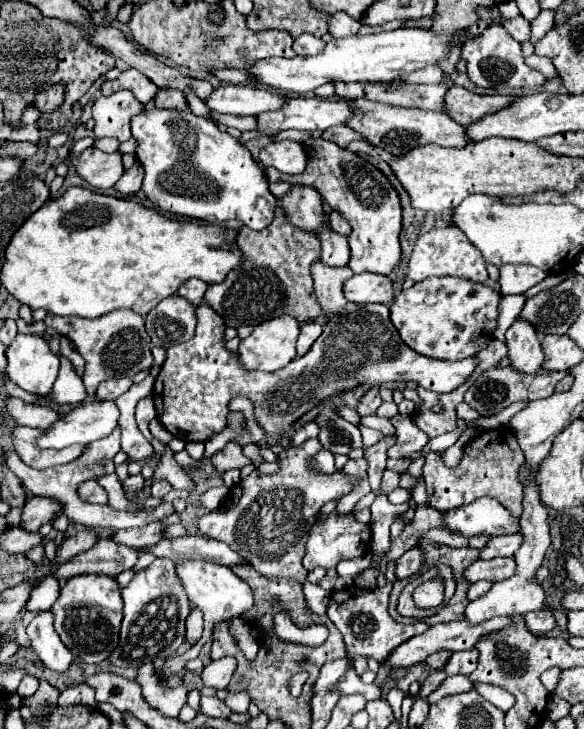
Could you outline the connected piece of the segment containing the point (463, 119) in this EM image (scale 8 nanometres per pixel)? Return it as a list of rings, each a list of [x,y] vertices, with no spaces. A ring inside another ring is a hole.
[[[451,86],[451,90],[445,94],[445,112],[457,124],[465,126],[489,112],[497,112],[509,106],[513,100],[515,98],[511,96],[479,96],[461,86]]]

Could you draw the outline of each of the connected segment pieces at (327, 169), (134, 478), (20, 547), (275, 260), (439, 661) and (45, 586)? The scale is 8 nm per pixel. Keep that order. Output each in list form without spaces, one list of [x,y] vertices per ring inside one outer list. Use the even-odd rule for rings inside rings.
[[[311,138],[305,142],[307,148],[307,168],[297,175],[280,173],[273,167],[264,168],[269,183],[290,182],[292,184],[313,184],[319,188],[325,202],[337,210],[353,228],[349,236],[349,268],[355,274],[375,272],[389,274],[401,258],[399,232],[401,232],[401,204],[399,196],[389,184],[389,180],[365,158],[353,152],[345,152],[331,140]]]
[[[141,474],[129,475],[123,482],[122,486],[125,492],[127,491],[139,491],[144,486],[145,479]]]
[[[9,528],[9,532],[1,534],[1,544],[7,552],[13,552],[13,554],[25,554],[29,552],[31,548],[35,548],[43,538],[39,534],[33,534],[33,532],[27,532],[23,528]]]
[[[277,214],[275,220],[259,232],[241,228],[235,244],[243,254],[241,266],[229,272],[221,284],[213,284],[205,292],[205,302],[225,320],[225,326],[257,326],[283,314],[289,314],[305,324],[307,320],[315,320],[325,314],[321,306],[317,306],[317,300],[309,300],[309,296],[313,296],[309,266],[321,254],[321,242],[311,232],[293,228]]]
[[[439,650],[439,652],[435,652],[433,656],[429,656],[425,662],[429,664],[429,668],[433,668],[433,670],[441,670],[441,668],[447,664],[449,658],[451,658],[451,652],[447,652],[447,650]]]
[[[45,576],[45,580],[37,586],[37,592],[41,598],[31,598],[27,602],[27,610],[49,610],[59,594],[59,580],[53,576]]]

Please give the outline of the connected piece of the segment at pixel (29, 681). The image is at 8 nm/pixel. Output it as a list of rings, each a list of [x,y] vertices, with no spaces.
[[[25,676],[25,678],[23,678],[23,682],[21,682],[21,684],[19,684],[19,688],[17,688],[17,694],[19,694],[21,698],[33,696],[33,694],[35,694],[35,690],[37,690],[35,682],[39,682],[35,676]]]

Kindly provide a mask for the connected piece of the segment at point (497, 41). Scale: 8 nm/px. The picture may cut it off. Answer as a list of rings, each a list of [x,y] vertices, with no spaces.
[[[501,24],[489,26],[481,36],[469,40],[463,46],[461,58],[467,64],[469,80],[479,88],[527,88],[539,90],[545,84],[545,76],[523,62],[521,44],[513,40]]]

